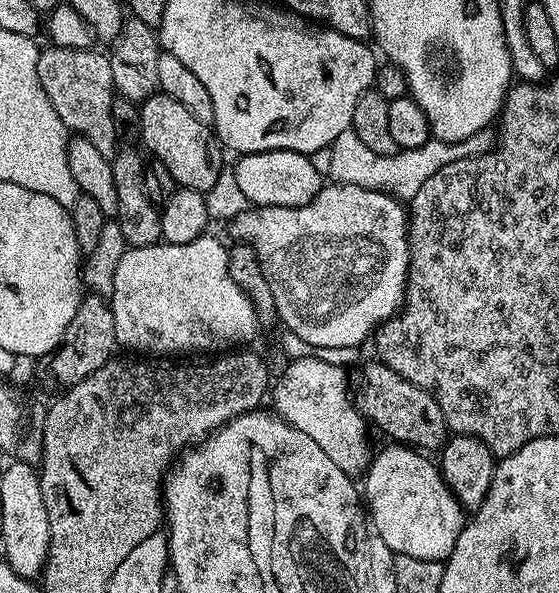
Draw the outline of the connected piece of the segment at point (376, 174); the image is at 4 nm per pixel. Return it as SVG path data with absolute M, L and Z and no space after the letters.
M350 130L337 134L337 138L331 143L327 156L327 168L331 171L330 179L336 184L352 184L378 192L390 192L396 200L409 202L425 186L428 178L433 178L441 166L449 166L449 162L464 160L470 156L480 156L496 147L497 136L494 131L484 130L473 134L464 140L458 140L455 144L447 144L444 140L429 139L425 146L420 148L405 148L393 154L377 154L369 150L361 138Z

